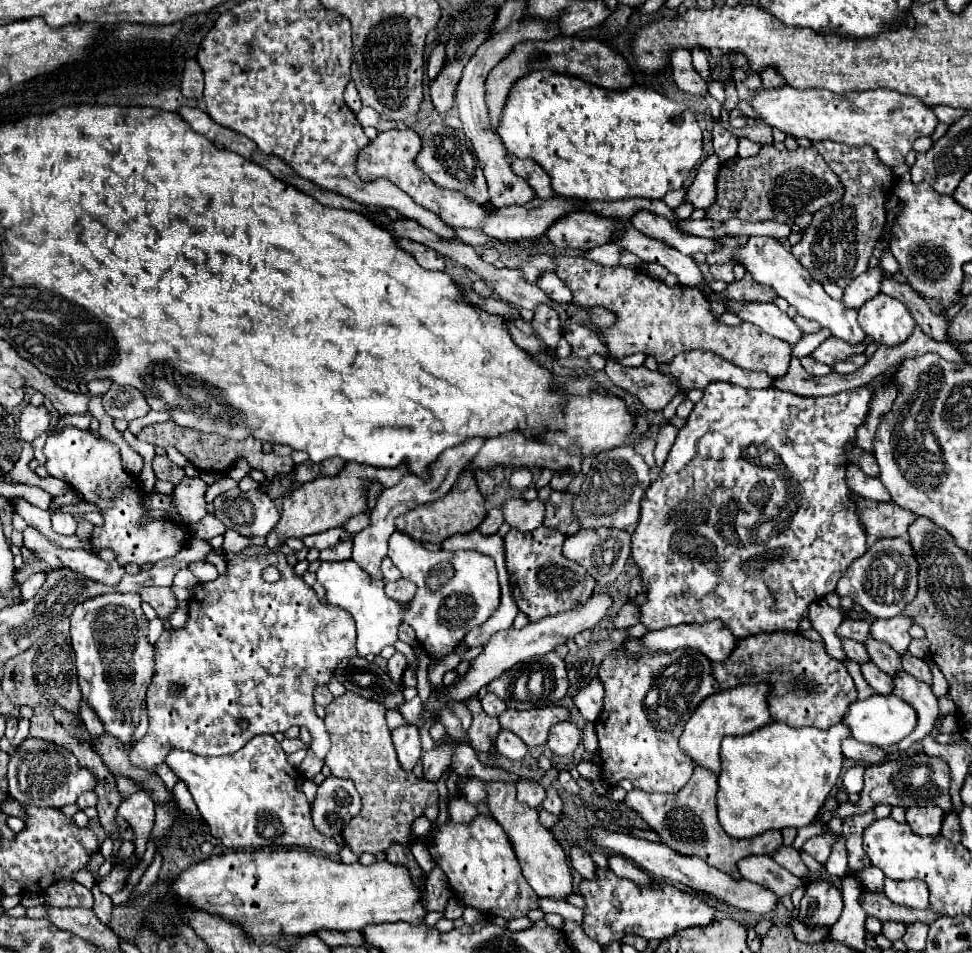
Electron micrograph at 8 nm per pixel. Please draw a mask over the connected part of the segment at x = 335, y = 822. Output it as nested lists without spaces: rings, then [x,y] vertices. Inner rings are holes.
[[[329,776],[319,784],[315,802],[311,806],[311,818],[317,832],[333,838],[361,810],[361,798],[351,780]]]

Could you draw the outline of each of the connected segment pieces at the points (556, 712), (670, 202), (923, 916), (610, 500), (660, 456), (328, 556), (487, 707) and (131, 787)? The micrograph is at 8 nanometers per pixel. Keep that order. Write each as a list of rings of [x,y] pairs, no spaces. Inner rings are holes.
[[[557,704],[531,708],[531,710],[507,708],[499,716],[501,728],[517,734],[529,748],[545,744],[549,736],[549,728],[563,720],[571,720],[571,712]]]
[[[681,188],[681,190],[673,190],[673,192],[667,192],[667,194],[663,196],[663,202],[665,202],[667,206],[671,206],[671,208],[677,208],[677,206],[683,204],[683,196],[685,196],[685,190],[683,190],[683,188]]]
[[[865,892],[865,894],[859,896],[859,904],[867,912],[867,916],[875,916],[883,922],[885,920],[895,920],[895,922],[903,922],[903,924],[913,924],[913,922],[933,924],[933,920],[937,920],[937,916],[933,916],[933,912],[929,912],[929,908],[917,912],[913,908],[905,908],[905,906],[889,902],[885,894]]]
[[[629,444],[615,448],[611,452],[603,452],[595,456],[589,474],[585,476],[581,492],[573,502],[573,514],[583,530],[593,530],[593,528],[627,530],[629,526],[633,528],[637,524],[641,508],[639,502],[645,496],[649,484],[651,484],[649,466],[639,454],[635,454],[635,450]]]
[[[665,422],[661,428],[659,428],[659,434],[657,434],[657,446],[655,446],[655,460],[657,460],[657,468],[661,468],[665,464],[665,458],[677,438],[679,430],[671,424],[671,422]]]
[[[351,540],[347,542],[341,542],[333,548],[327,548],[327,550],[321,550],[321,562],[343,562],[343,560],[349,560],[351,558]]]
[[[491,692],[481,700],[481,706],[483,706],[483,710],[485,710],[485,714],[487,716],[491,716],[491,718],[497,718],[507,706],[505,706],[505,702],[503,700],[499,700],[497,696],[493,696]]]
[[[117,774],[117,776],[115,776],[115,784],[117,784],[117,792],[121,794],[121,800],[127,800],[131,794],[139,792],[139,786],[135,784],[135,780],[131,780],[131,778],[127,778],[127,776]]]

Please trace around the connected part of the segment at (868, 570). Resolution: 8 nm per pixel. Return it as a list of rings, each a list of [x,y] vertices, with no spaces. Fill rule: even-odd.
[[[877,540],[855,564],[847,568],[841,576],[837,590],[839,596],[849,596],[873,618],[893,618],[903,612],[903,608],[913,602],[917,594],[917,560],[907,540]]]

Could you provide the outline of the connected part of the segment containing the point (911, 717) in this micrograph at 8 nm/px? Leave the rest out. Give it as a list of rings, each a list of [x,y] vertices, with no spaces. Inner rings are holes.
[[[873,694],[865,700],[855,700],[849,706],[849,710],[841,722],[851,730],[851,738],[855,738],[857,742],[887,748],[887,746],[899,744],[915,728],[917,716],[915,716],[913,708],[909,708],[909,704],[903,704],[903,700],[899,700],[897,696]]]

